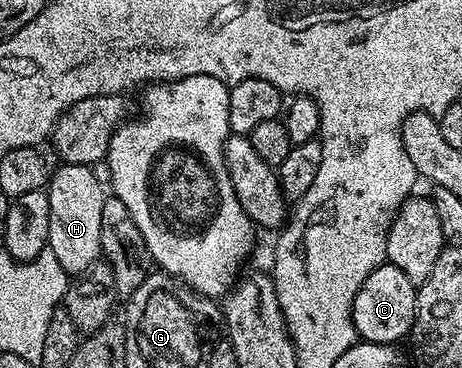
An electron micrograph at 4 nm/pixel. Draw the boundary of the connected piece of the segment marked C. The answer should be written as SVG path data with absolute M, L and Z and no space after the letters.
M388 262L380 264L359 286L359 294L353 299L353 322L357 326L357 335L362 341L371 344L396 345L410 335L413 323L417 321L418 285L403 274L395 265Z

